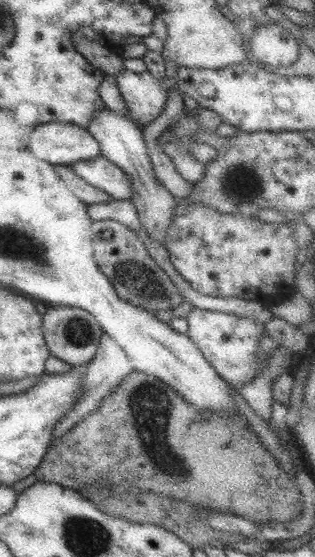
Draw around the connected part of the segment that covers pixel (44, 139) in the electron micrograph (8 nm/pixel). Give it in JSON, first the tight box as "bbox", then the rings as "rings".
{"bbox":[28,121,100,166],"rings":[[[53,121],[31,131],[28,148],[43,161],[66,166],[100,154],[99,142],[87,128]]]}

